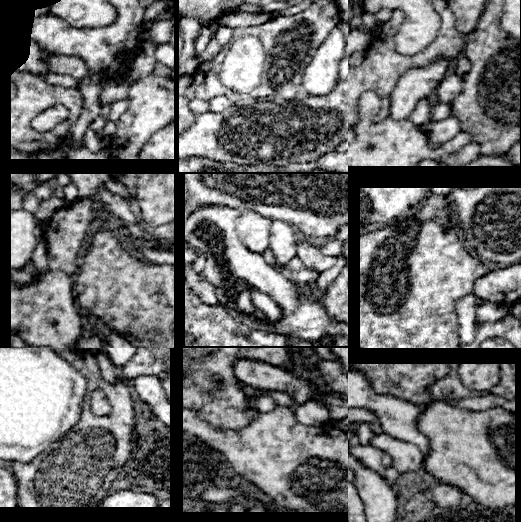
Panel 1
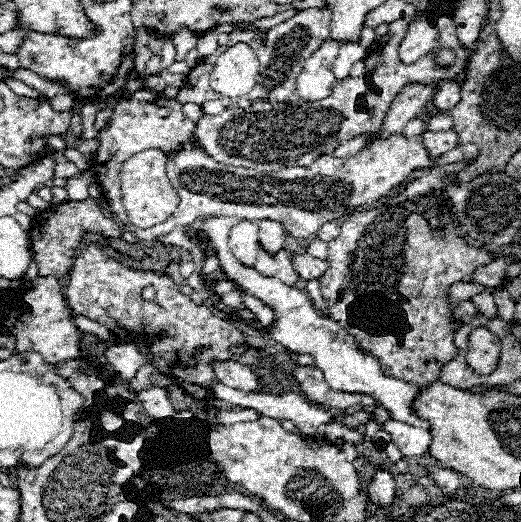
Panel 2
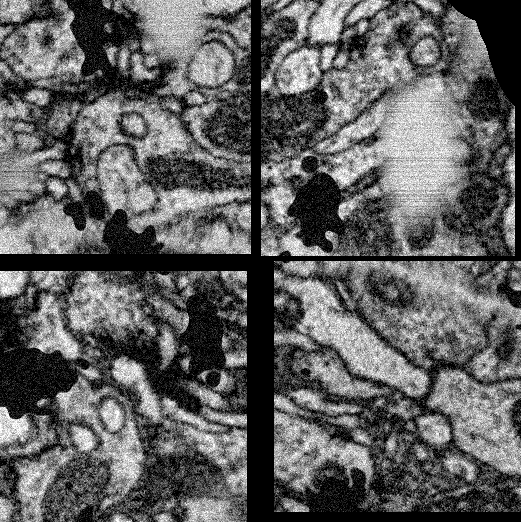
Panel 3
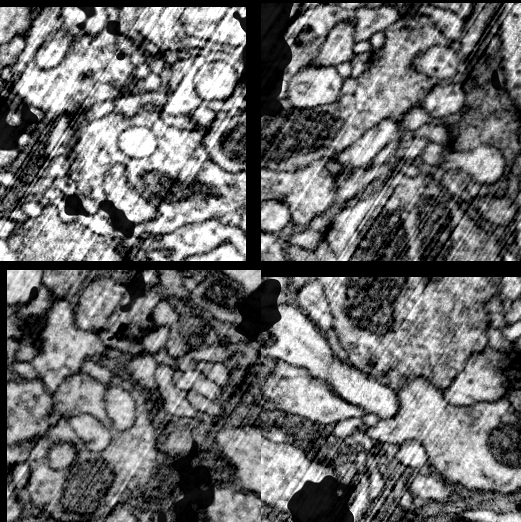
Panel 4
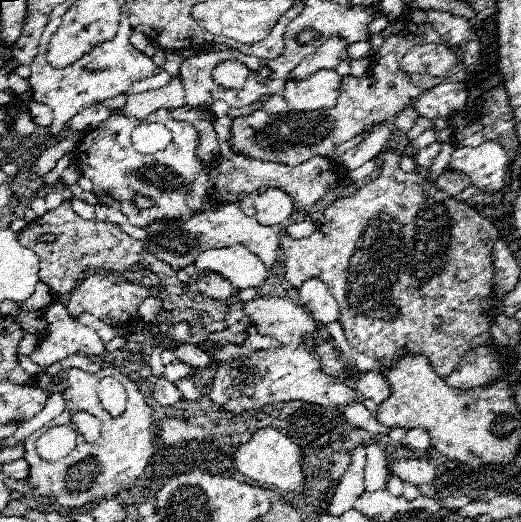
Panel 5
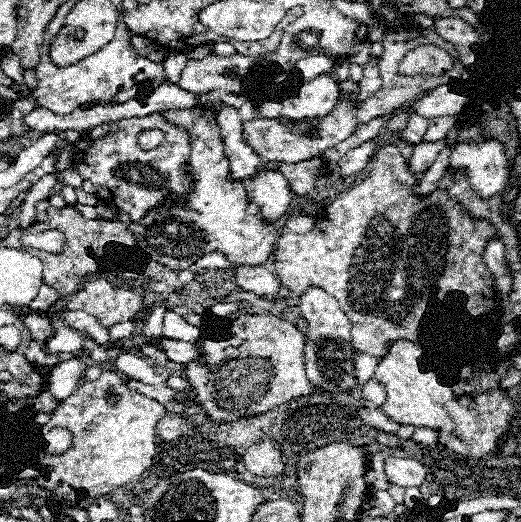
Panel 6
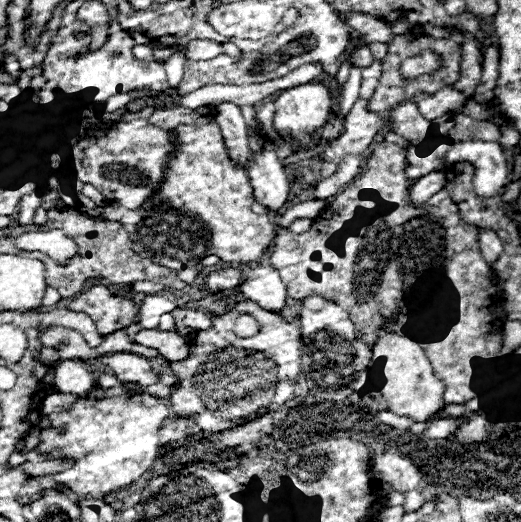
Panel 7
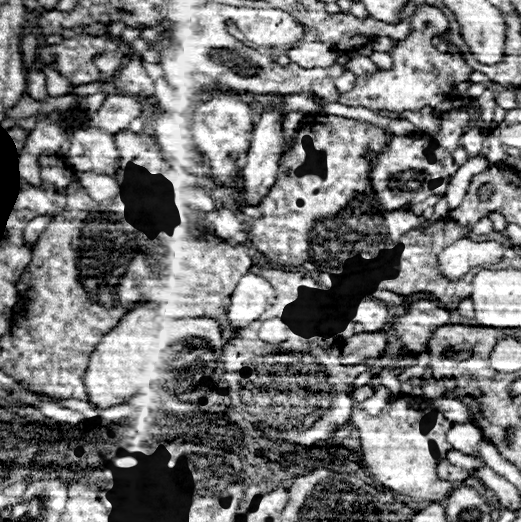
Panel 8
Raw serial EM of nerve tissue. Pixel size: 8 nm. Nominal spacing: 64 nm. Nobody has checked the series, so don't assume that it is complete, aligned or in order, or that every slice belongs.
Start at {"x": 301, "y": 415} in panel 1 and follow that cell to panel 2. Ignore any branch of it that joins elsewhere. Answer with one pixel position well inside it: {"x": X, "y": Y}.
{"x": 295, "y": 407}

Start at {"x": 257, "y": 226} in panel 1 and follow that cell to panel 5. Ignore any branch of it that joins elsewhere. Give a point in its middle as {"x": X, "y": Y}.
{"x": 238, "y": 264}

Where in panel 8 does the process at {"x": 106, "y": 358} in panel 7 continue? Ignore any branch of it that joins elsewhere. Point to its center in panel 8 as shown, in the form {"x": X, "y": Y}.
{"x": 387, "y": 377}

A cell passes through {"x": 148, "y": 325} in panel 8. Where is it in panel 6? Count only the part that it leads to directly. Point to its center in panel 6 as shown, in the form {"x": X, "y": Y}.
{"x": 470, "y": 426}

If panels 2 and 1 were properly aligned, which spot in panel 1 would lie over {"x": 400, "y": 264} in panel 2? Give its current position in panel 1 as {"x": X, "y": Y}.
{"x": 412, "y": 278}

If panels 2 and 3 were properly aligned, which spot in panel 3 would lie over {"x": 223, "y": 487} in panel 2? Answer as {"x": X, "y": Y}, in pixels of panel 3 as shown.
{"x": 220, "y": 498}

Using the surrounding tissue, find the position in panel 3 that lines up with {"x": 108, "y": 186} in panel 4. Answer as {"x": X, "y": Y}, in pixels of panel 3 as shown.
{"x": 103, "y": 171}

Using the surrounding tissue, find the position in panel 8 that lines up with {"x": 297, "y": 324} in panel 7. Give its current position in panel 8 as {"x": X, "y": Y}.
{"x": 223, "y": 332}

